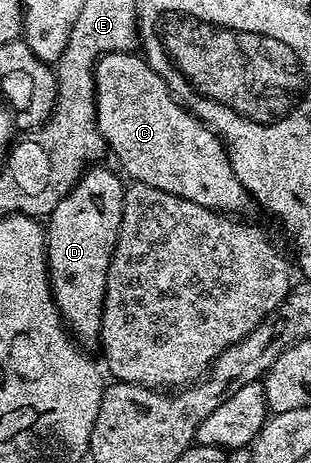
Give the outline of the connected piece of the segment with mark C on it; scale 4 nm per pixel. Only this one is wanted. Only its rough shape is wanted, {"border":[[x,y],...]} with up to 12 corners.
{"border":[[132,51],[93,69],[130,181],[212,212],[251,204],[221,137]]}

